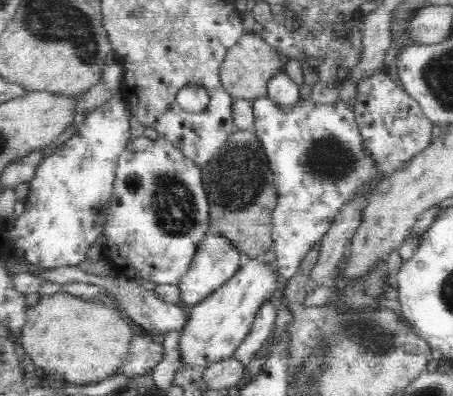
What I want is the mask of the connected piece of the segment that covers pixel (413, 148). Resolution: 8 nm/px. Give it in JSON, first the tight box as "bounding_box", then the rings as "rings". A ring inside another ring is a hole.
{"bounding_box":[353,71,434,177],"rings":[[[380,71],[369,77],[363,77],[357,83],[357,97],[353,110],[364,148],[368,149],[368,154],[380,175],[386,177],[399,170],[432,142],[434,123],[427,119],[418,101]]]}

